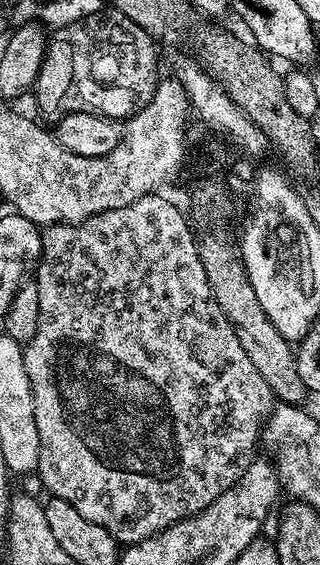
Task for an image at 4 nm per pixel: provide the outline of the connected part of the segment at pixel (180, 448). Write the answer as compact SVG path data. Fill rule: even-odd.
M164 194L143 196L138 198L138 202L130 202L130 206L118 206L118 210L94 214L80 224L49 224L43 229L40 241L40 262L34 269L40 311L38 334L23 345L40 443L38 477L55 499L70 502L82 518L90 518L90 522L105 528L117 544L140 543L187 516L206 510L214 498L238 482L252 461L257 459L256 447L261 447L262 433L272 414L274 397L266 378L262 378L254 362L250 362L250 354L242 350L242 342L238 342L234 326L226 314L222 314L222 306L214 302L206 270L202 270L202 258L198 258L196 233L185 209L183 212Z

